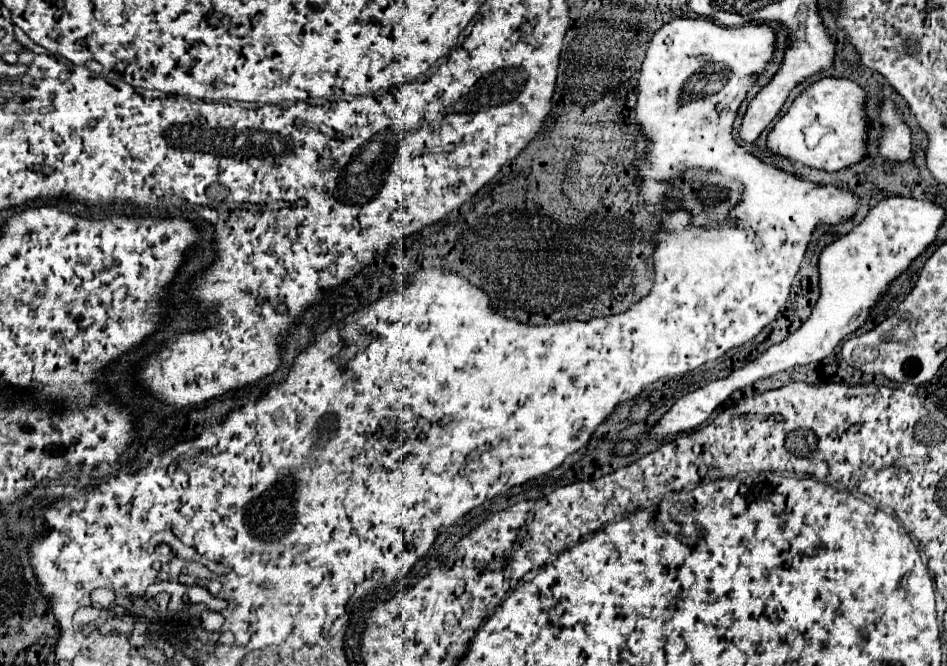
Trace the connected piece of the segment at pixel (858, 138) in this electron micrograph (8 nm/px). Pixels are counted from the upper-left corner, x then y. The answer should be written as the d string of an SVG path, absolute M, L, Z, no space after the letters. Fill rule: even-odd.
M822 78L812 86L808 86L794 100L788 114L776 122L776 126L768 134L768 148L780 156L798 160L810 168L820 168L826 172L850 168L866 156L870 118L866 116L864 106L866 106L866 92L856 82L846 78ZM816 119L821 122L821 125L833 130L820 140L816 148L808 148L804 144L802 130Z

